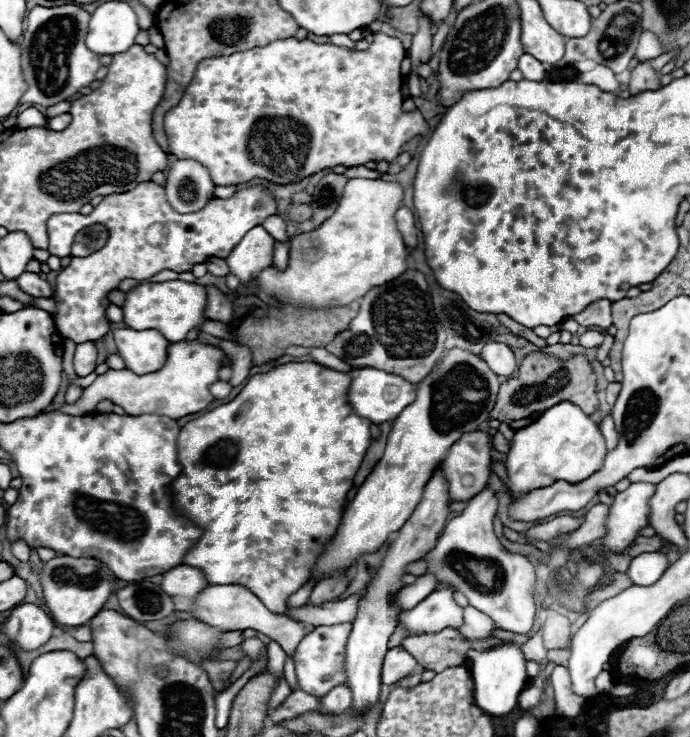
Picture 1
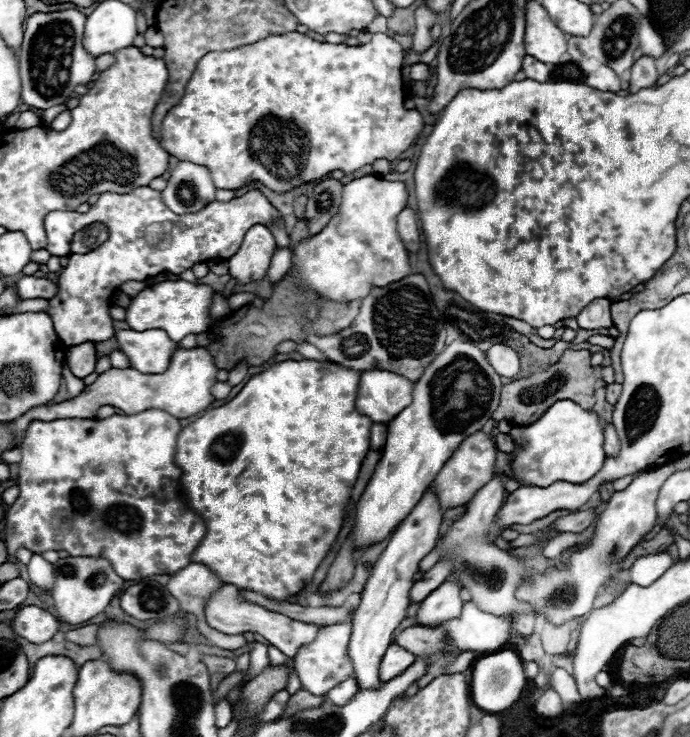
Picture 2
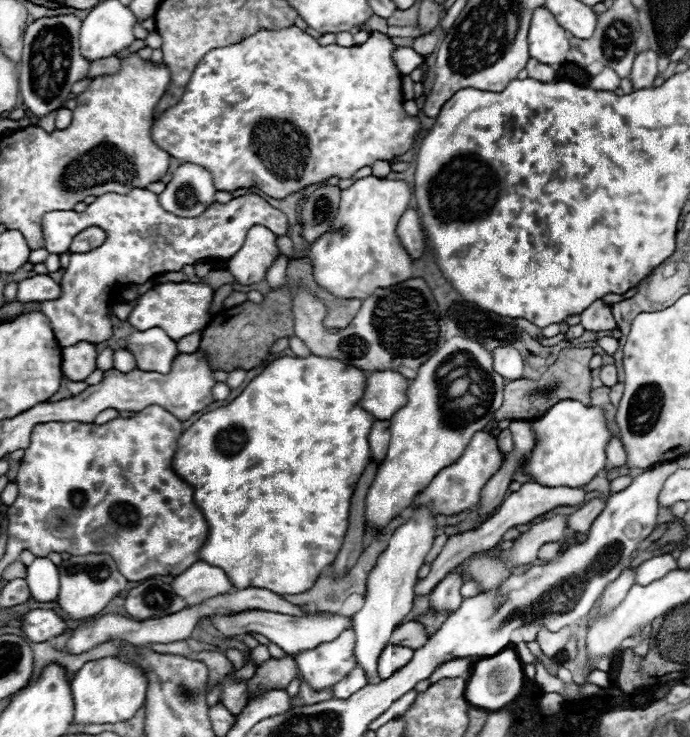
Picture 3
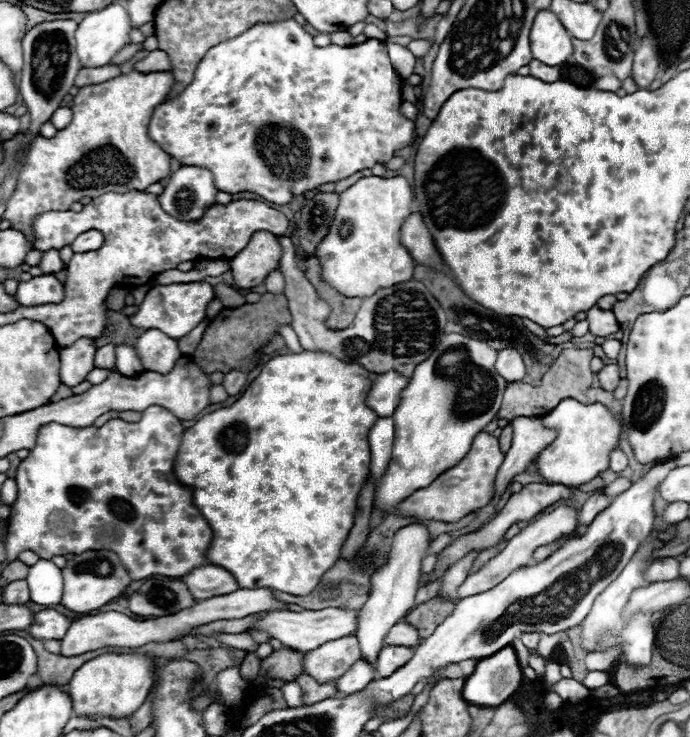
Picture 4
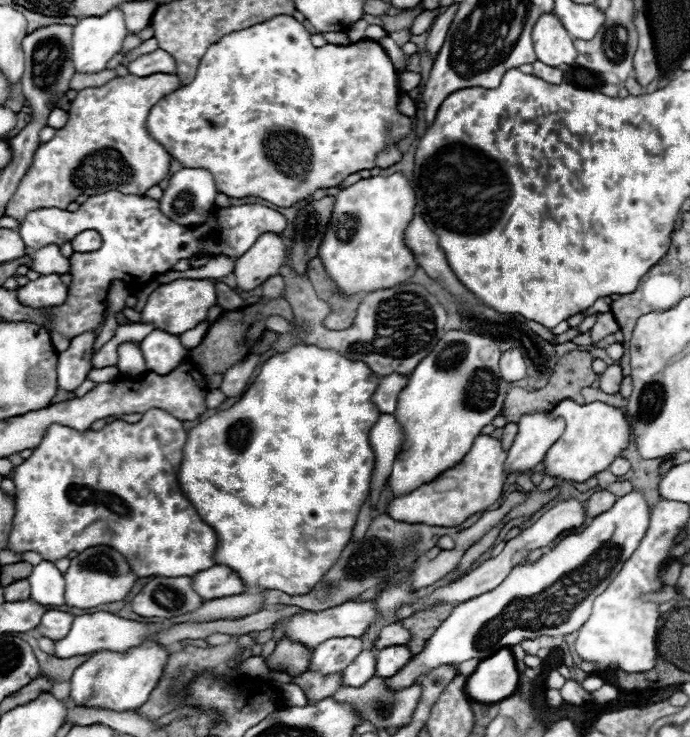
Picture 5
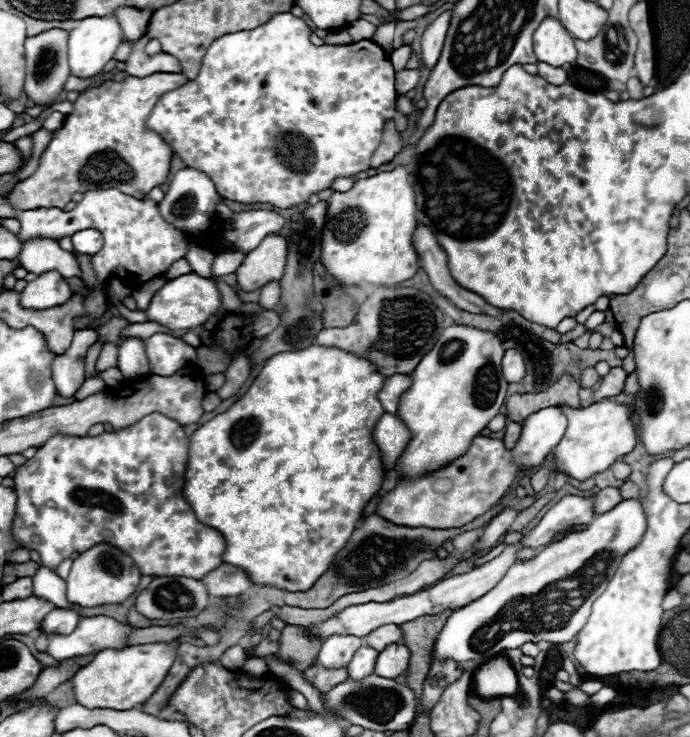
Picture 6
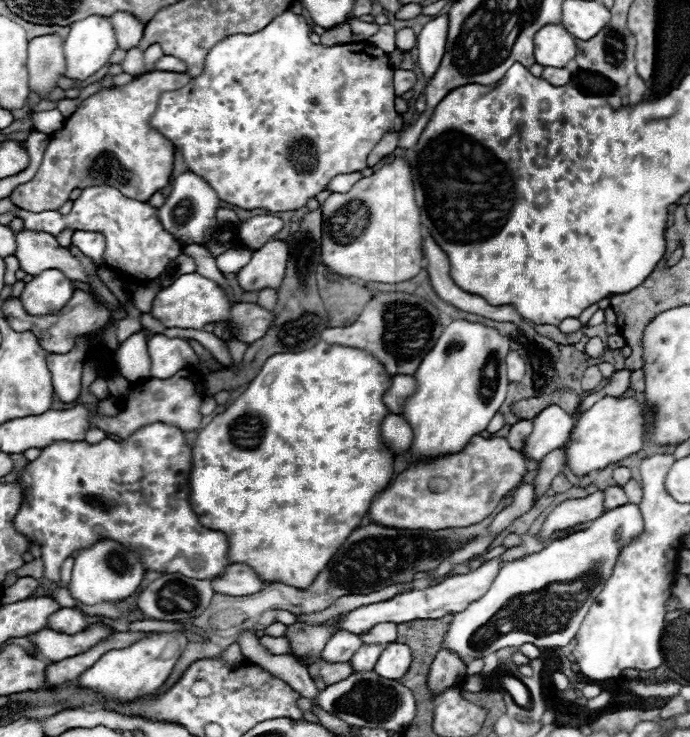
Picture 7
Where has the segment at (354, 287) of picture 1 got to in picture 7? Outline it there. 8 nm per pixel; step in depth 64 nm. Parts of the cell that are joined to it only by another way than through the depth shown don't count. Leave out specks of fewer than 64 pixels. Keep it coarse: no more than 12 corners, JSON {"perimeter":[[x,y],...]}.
{"perimeter":[[398,156],[322,202],[322,264],[396,284],[424,268]]}

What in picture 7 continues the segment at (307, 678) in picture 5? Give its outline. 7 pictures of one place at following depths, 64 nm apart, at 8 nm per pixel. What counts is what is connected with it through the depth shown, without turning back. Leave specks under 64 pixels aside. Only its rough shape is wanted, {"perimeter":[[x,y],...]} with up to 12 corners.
{"perimeter":[[322,662],[308,666],[312,678],[322,676],[326,686],[348,678],[350,662]]}

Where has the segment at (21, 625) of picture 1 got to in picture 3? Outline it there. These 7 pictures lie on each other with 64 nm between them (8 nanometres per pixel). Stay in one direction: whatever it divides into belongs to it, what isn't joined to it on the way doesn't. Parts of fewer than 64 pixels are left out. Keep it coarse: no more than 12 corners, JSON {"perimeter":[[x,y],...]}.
{"perimeter":[[30,610],[20,626],[28,640],[46,642],[68,624],[54,610]]}

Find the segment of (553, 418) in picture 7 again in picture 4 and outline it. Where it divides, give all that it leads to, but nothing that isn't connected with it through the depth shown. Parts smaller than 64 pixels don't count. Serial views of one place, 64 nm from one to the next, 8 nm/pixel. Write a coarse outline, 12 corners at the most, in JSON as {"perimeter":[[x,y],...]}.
{"perimeter":[[542,416],[512,420],[512,448],[496,476],[496,496],[558,436]]}

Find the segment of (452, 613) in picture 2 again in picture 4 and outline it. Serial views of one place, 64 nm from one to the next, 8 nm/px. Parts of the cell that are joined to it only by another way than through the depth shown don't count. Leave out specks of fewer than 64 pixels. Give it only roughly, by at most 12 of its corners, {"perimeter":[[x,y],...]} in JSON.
{"perimeter":[[472,550],[446,570],[442,598],[458,602],[456,590],[470,574],[480,550]]}

